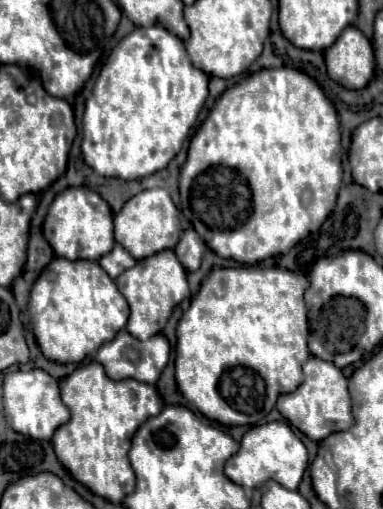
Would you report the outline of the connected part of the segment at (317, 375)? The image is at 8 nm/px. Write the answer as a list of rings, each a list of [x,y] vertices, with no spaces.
[[[310,357],[304,363],[304,375],[306,375],[304,383],[294,393],[280,395],[276,407],[282,413],[282,417],[288,419],[290,425],[298,427],[312,441],[322,441],[334,431],[350,429],[354,423],[352,401],[348,393],[348,381],[342,375],[342,371],[334,363]]]

